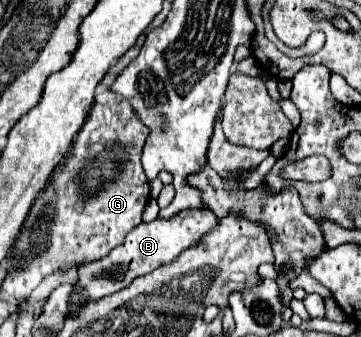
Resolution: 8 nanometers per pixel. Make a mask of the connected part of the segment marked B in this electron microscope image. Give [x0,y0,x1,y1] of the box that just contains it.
[71,208,217,304]

